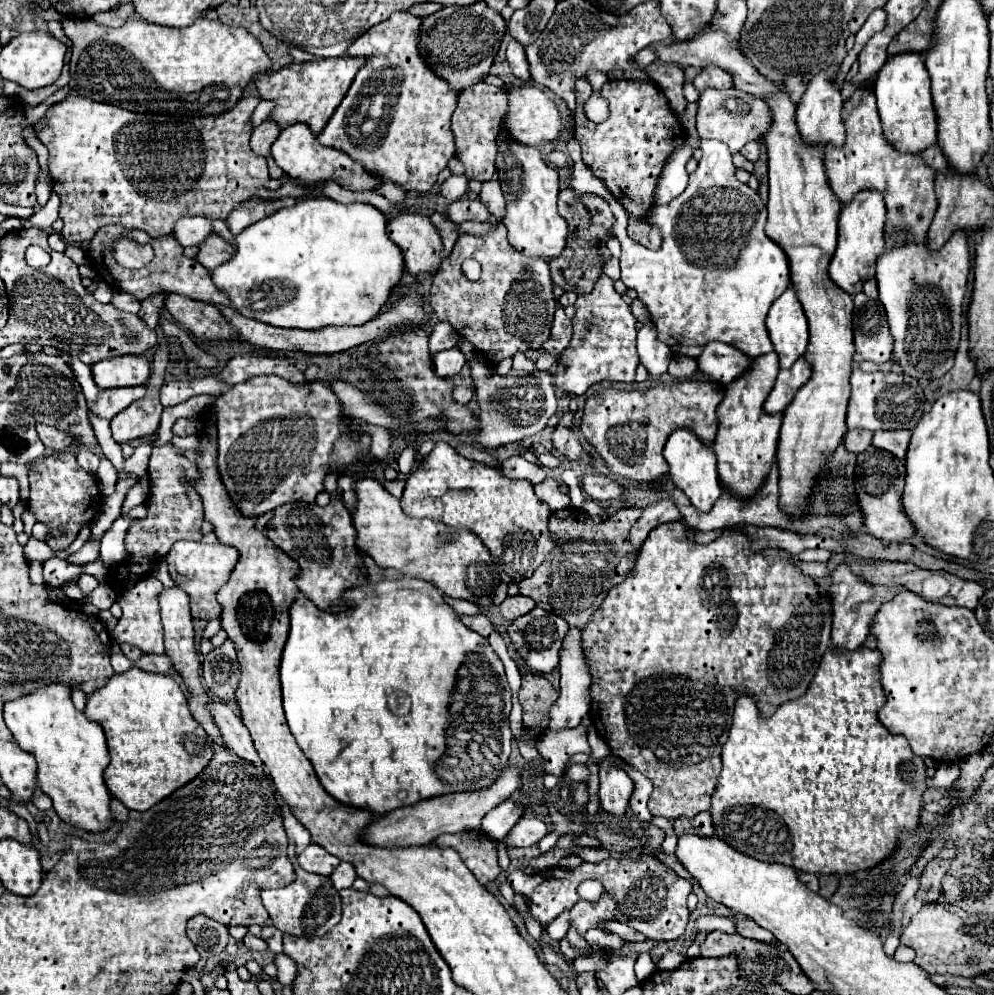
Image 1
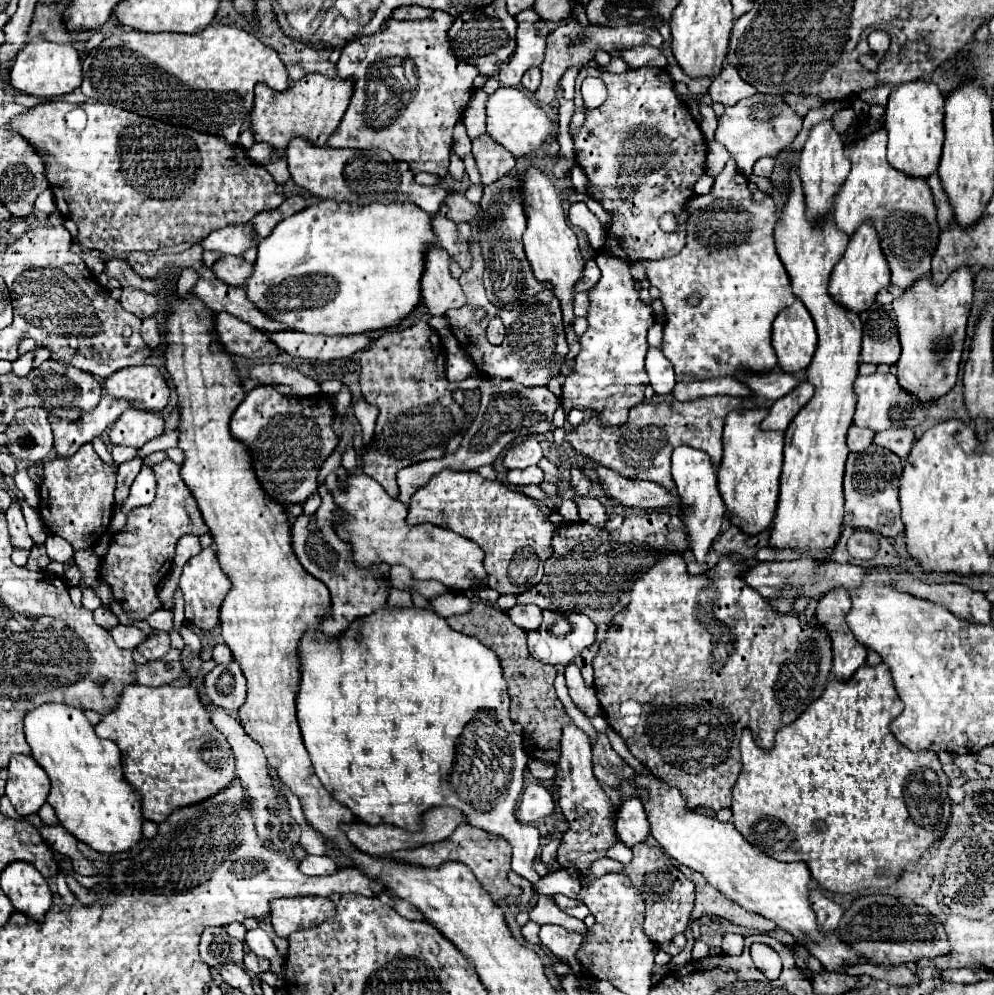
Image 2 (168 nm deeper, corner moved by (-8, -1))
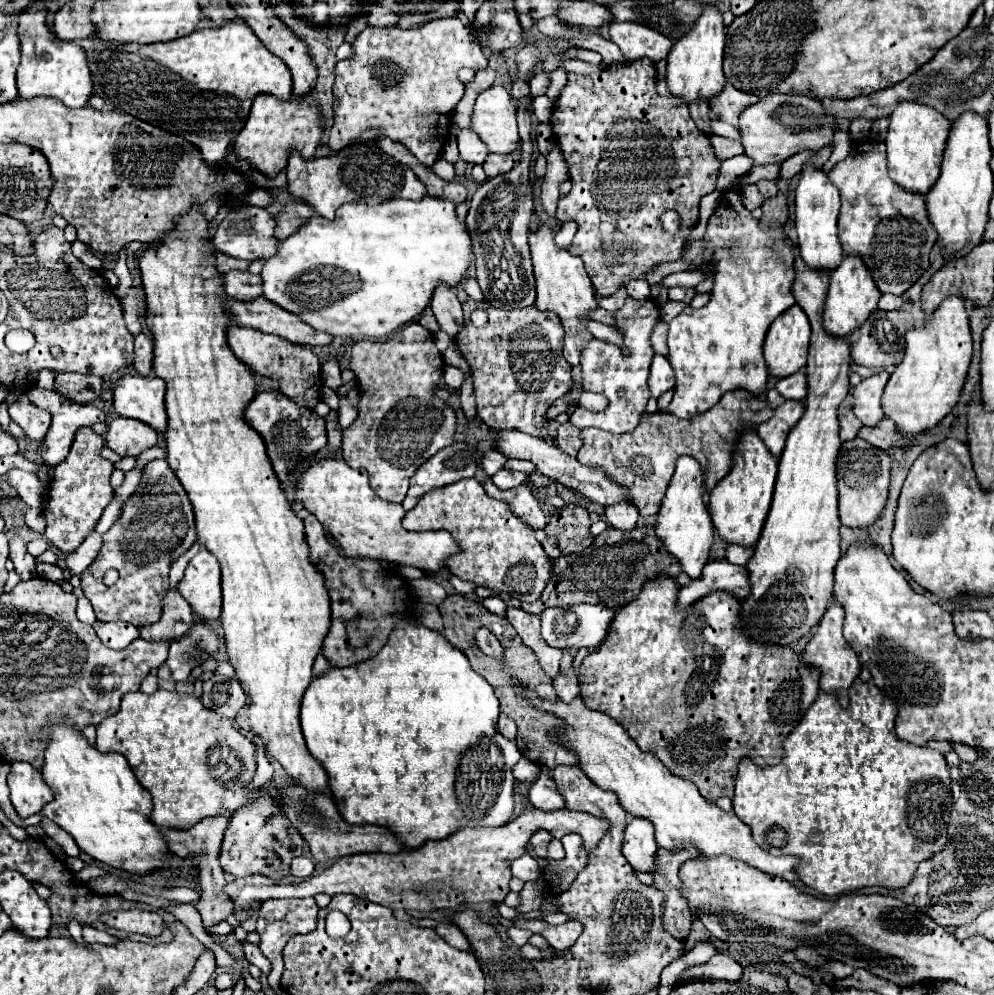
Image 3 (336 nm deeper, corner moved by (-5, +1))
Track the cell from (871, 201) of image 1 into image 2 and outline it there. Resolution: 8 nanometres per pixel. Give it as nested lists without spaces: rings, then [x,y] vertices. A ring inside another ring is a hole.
[[[863,223],[857,229],[857,233],[851,237],[843,259],[833,269],[833,275],[829,281],[829,295],[841,307],[845,307],[853,313],[863,313],[867,307],[871,307],[871,303],[875,303],[875,295],[881,289],[889,287],[889,277],[891,277],[891,273],[889,273],[887,261],[883,257],[877,233],[871,227],[871,223]]]

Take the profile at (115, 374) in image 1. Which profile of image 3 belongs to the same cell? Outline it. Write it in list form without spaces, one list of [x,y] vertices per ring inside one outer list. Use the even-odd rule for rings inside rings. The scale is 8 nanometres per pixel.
[[[124,373],[120,379],[116,379],[116,385],[112,389],[112,401],[118,415],[144,421],[150,427],[164,431],[166,429],[164,393],[166,383],[160,377]]]

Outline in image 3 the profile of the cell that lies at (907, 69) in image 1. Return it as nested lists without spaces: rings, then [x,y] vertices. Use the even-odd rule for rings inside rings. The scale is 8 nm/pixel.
[[[900,101],[888,119],[890,127],[886,133],[886,155],[890,179],[908,191],[926,193],[940,175],[942,151],[952,123],[940,111],[920,101]]]

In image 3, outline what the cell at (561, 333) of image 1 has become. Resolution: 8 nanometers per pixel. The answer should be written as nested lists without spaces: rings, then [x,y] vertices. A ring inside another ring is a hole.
[[[540,223],[540,227],[536,231],[528,233],[536,289],[538,289],[536,307],[538,309],[552,309],[560,317],[562,327],[566,331],[564,351],[562,351],[564,359],[568,359],[570,365],[578,365],[580,363],[580,349],[582,349],[584,341],[588,341],[588,337],[592,337],[586,329],[586,321],[588,321],[588,309],[596,307],[594,287],[592,287],[592,281],[586,273],[586,269],[584,269],[582,259],[572,255],[568,249],[560,249],[556,245],[554,237],[556,237],[554,229],[546,223]]]

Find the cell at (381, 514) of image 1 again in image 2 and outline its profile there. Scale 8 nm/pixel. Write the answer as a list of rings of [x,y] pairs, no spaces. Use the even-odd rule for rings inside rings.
[[[329,473],[325,485],[343,511],[341,523],[335,523],[335,531],[343,541],[351,543],[357,567],[371,567],[373,563],[405,565],[415,579],[435,579],[453,591],[487,587],[483,551],[477,543],[437,525],[407,527],[408,506],[399,499],[391,499],[385,489],[365,473],[347,473],[343,485],[335,473]]]

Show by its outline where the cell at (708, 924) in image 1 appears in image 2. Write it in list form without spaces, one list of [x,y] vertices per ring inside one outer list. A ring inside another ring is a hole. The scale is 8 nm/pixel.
[[[731,933],[731,935],[725,935],[723,937],[723,953],[731,953],[731,955],[741,955],[743,953],[743,937],[741,935],[735,935],[735,933]]]

